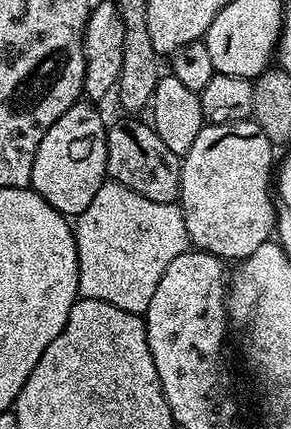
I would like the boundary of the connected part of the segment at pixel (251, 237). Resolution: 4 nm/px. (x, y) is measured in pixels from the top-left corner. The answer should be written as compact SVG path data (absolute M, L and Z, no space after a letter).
M252 119L222 125L207 123L201 128L199 136L191 146L191 151L185 153L181 163L179 198L181 214L187 223L190 242L200 252L210 253L226 262L240 263L247 255L259 251L259 247L263 247L263 243L274 236L273 201L275 205L275 197L271 192L271 178L275 173L273 152L275 152L273 142L267 139L267 135L263 135L263 127L259 127Z

